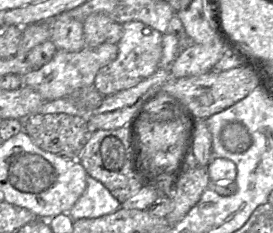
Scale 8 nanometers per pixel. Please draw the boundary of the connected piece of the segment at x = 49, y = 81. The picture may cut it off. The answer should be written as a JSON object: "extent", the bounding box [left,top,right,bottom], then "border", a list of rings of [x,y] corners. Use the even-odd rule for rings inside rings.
{"extent":[21,43,117,101],"border":[[[106,43],[97,47],[85,46],[77,52],[57,50],[47,64],[21,77],[23,77],[24,85],[36,90],[45,101],[53,101],[69,96],[81,88],[93,85],[97,72],[114,61],[117,54],[117,44]]]}

